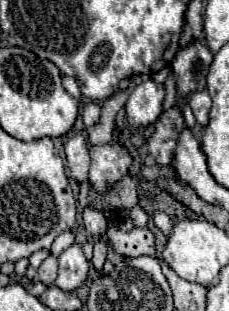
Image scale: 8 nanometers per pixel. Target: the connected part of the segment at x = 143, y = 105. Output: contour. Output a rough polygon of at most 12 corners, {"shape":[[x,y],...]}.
{"shape":[[147,79],[127,103],[133,127],[151,125],[163,109],[165,89]]}

